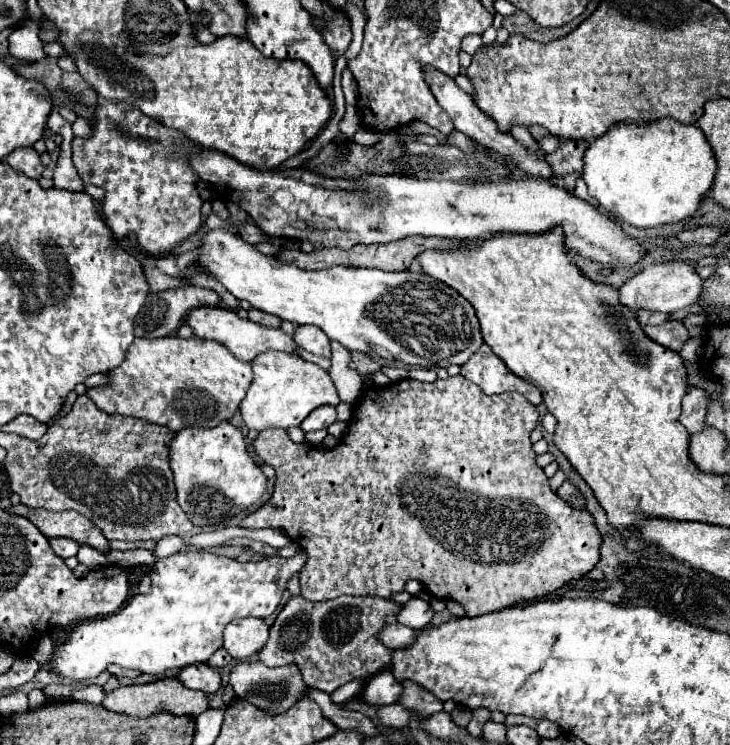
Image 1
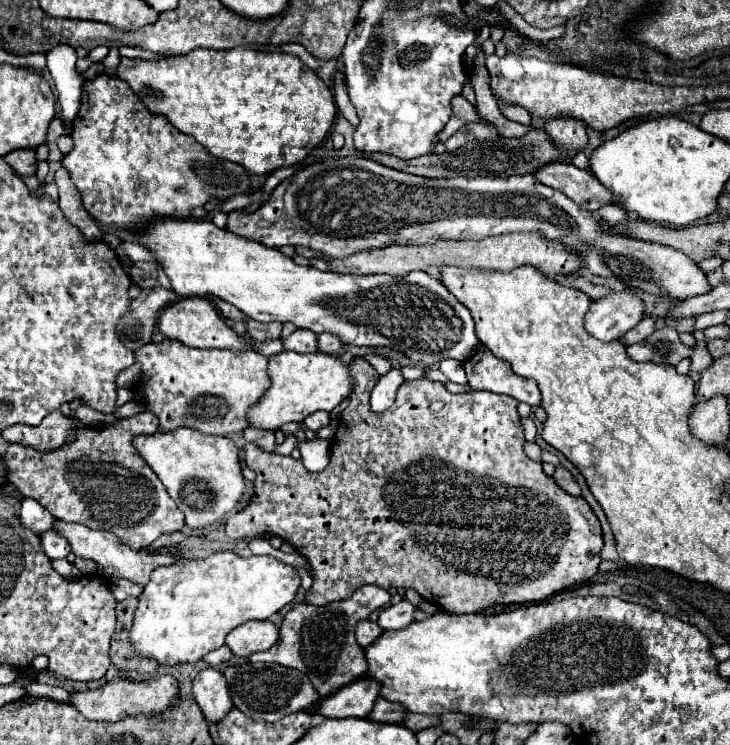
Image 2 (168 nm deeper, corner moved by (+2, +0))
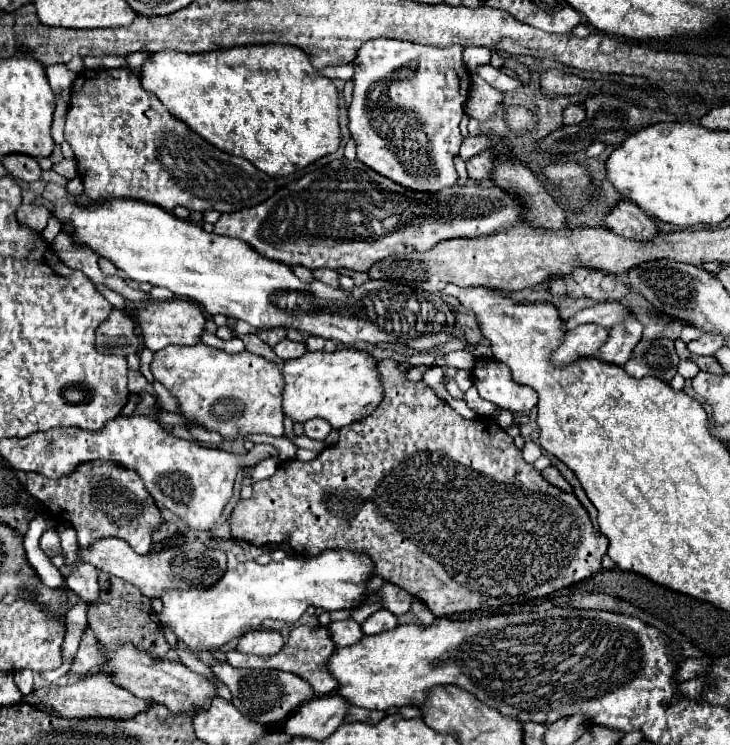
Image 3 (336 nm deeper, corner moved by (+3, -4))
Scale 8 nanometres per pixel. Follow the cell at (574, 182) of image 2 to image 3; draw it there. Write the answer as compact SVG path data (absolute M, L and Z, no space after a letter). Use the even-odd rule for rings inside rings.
M618 201L602 221L606 227L614 229L618 235L626 235L632 239L652 239L658 233L656 223L642 213L642 209L632 201Z

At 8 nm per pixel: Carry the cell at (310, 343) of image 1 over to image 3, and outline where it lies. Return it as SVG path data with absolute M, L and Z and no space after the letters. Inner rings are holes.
M284 339L280 341L276 347L274 347L274 353L280 357L280 359L294 359L294 357L302 357L306 353L306 343L304 341L290 341L290 339Z

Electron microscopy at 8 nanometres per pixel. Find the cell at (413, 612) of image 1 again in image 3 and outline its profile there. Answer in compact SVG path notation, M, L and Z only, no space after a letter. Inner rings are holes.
M380 609L376 613L372 613L364 623L362 623L362 631L366 635L378 635L386 629L394 629L398 627L398 617L394 613L390 613L388 609Z

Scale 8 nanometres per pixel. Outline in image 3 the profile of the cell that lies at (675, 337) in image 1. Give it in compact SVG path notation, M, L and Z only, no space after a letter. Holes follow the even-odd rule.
M642 339L626 361L624 371L632 377L656 375L662 381L670 381L676 375L676 365L678 355L672 339Z

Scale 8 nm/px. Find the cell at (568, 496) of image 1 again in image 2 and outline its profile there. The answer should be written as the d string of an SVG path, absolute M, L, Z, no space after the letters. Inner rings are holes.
M559 465L559 467L555 469L553 479L557 481L557 485L559 485L563 491L567 491L567 493L571 493L571 495L575 495L575 497L581 495L581 489L579 489L577 481L573 479L573 475L571 475L563 465Z

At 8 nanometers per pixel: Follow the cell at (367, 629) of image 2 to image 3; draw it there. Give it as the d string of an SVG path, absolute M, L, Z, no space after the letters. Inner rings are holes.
M354 619L330 623L330 633L332 633L332 639L334 639L334 643L336 643L338 647L354 645L354 643L358 643L358 641L364 637L360 623L356 623Z

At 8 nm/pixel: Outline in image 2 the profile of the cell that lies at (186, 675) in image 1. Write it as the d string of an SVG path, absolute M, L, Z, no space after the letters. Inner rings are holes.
M213 667L199 671L199 675L193 679L193 697L209 723L223 721L227 711L233 709L225 677Z

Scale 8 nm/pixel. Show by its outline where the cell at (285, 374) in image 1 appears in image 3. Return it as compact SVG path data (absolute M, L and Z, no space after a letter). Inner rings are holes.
M356 349L344 351L308 351L298 359L284 361L282 365L284 391L282 409L284 415L294 423L304 423L312 417L326 419L332 427L344 427L360 417L372 413L372 409L382 401L382 387L376 373L376 361Z

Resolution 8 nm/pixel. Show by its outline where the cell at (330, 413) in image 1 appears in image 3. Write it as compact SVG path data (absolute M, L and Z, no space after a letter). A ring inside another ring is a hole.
M308 419L304 423L304 433L310 439L326 439L330 433L330 423L326 423L326 419Z

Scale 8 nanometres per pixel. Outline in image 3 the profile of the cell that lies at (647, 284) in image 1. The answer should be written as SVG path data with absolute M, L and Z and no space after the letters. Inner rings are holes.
M596 323L578 325L576 329L566 333L562 345L552 355L552 361L556 365L566 365L578 357L592 357L606 343L606 339L608 339L606 327L600 327Z

